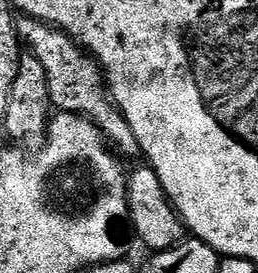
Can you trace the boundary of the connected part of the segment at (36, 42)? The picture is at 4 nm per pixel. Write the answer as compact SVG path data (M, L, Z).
M31 17L16 19L20 41L29 48L30 53L41 62L49 85L49 96L56 111L77 113L85 116L98 126L104 137L116 148L118 155L125 159L138 161L142 157L140 144L133 134L128 120L110 100L101 70L94 59L85 53L77 43L48 24L42 24Z

